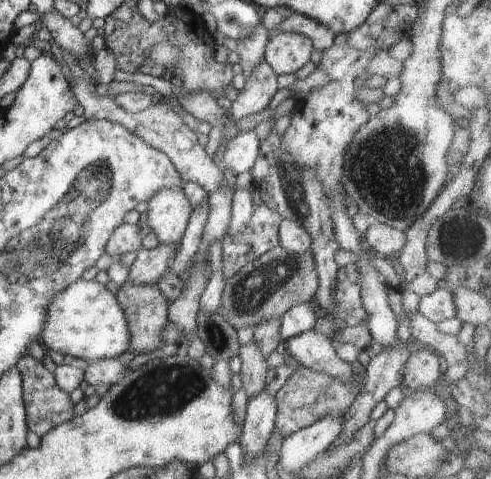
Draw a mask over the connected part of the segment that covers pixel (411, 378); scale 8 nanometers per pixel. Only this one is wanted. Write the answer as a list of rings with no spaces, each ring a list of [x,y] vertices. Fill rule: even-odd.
[[[430,348],[413,349],[405,363],[402,388],[408,392],[429,389],[441,374],[436,352]]]

